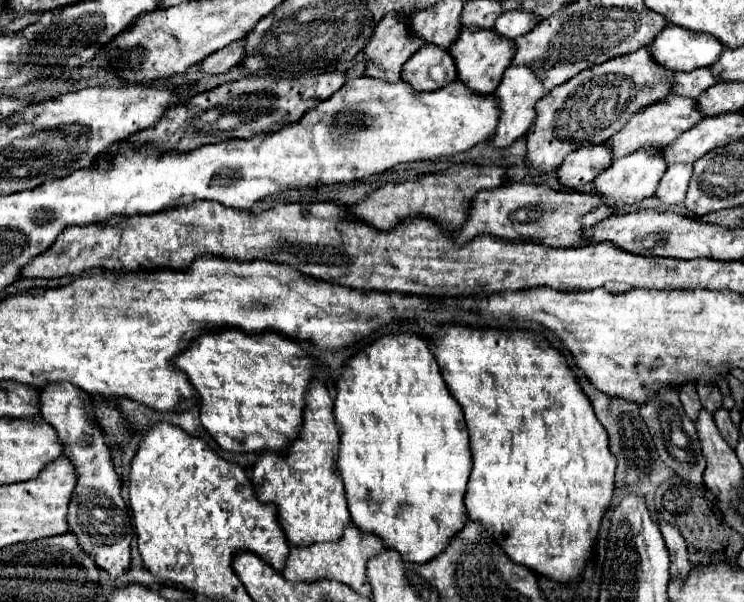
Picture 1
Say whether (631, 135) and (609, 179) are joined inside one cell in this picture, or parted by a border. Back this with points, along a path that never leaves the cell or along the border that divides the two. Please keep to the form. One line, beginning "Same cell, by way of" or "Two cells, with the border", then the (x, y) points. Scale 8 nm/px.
Two cells, with the border (613, 159), (620, 159), (624, 156), (628, 156), (628, 154), (632, 154), (632, 152), (637, 151), (661, 151)

